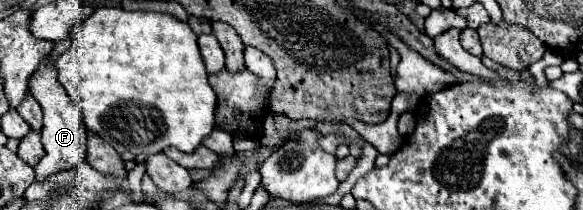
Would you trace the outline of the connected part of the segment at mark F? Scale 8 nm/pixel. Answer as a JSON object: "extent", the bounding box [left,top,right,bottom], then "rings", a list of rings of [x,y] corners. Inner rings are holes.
{"extent":[28,57,88,181],"rings":[[[48,57],[40,63],[38,71],[30,77],[30,85],[28,85],[30,93],[38,99],[40,107],[44,111],[42,145],[46,149],[46,155],[34,167],[36,181],[46,181],[50,175],[60,173],[64,169],[74,169],[78,163],[82,163],[86,159],[86,137],[88,137],[84,121],[82,121],[82,113],[76,109],[76,105],[64,93],[64,87],[58,83],[56,69],[46,63],[48,63]]]}

